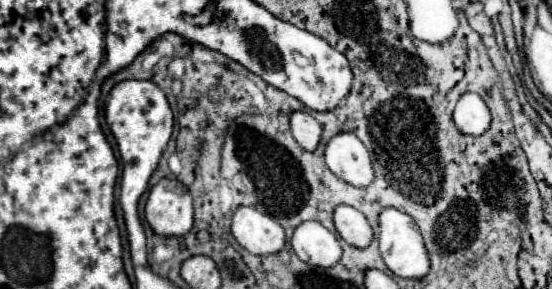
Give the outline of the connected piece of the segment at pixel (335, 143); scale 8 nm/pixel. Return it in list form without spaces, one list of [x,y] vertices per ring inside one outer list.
[[[341,131],[331,137],[325,145],[325,163],[327,167],[343,181],[365,187],[373,181],[371,157],[365,145],[355,137],[355,133]]]

